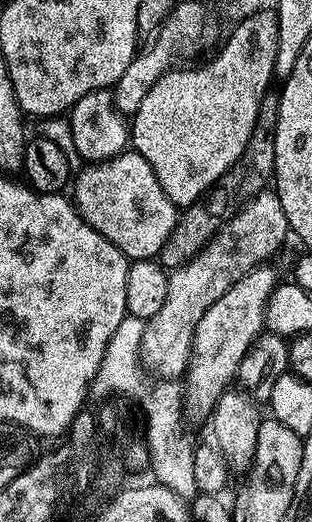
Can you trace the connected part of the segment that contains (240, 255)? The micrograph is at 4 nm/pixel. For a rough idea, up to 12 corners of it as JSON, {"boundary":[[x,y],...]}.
{"boundary":[[274,190],[167,277],[144,372],[182,380],[205,309],[286,239]]}

